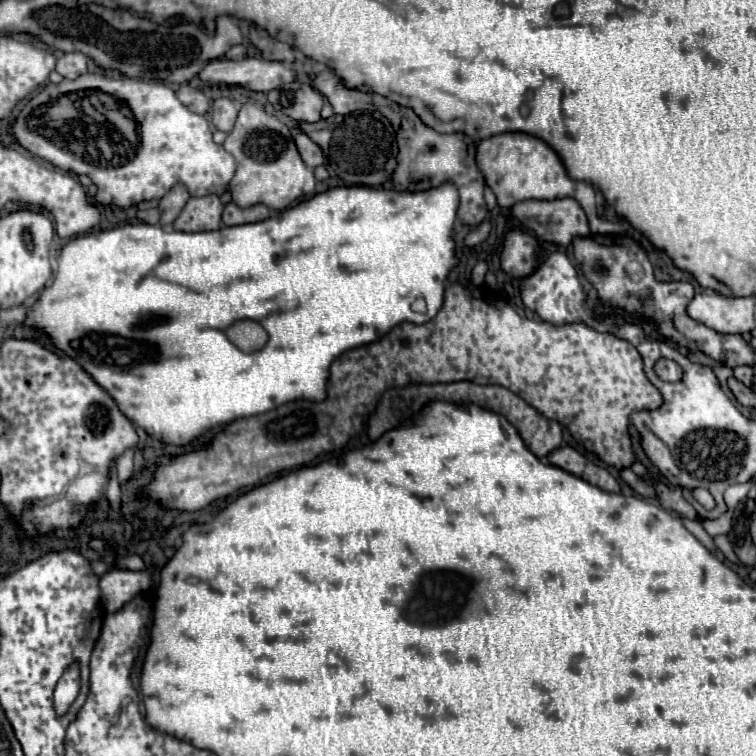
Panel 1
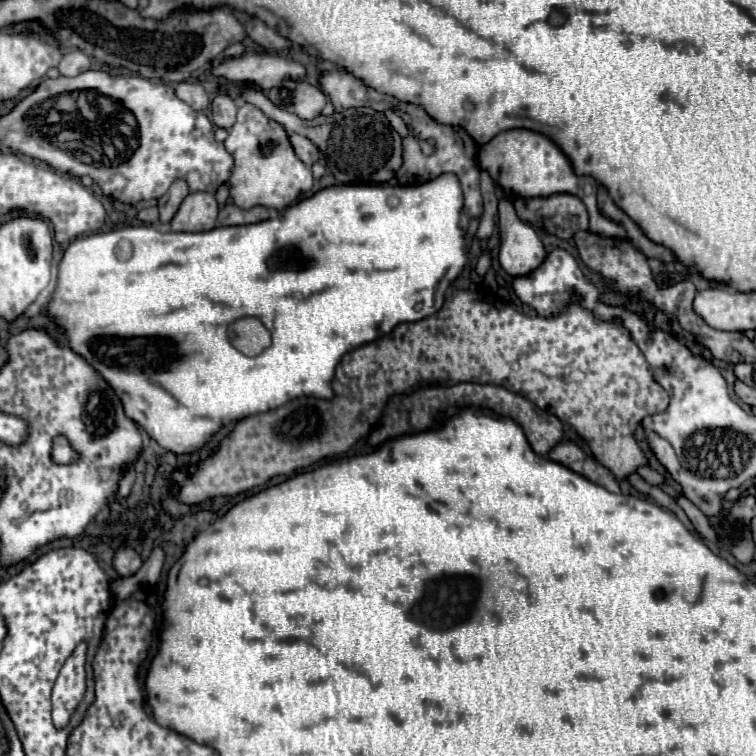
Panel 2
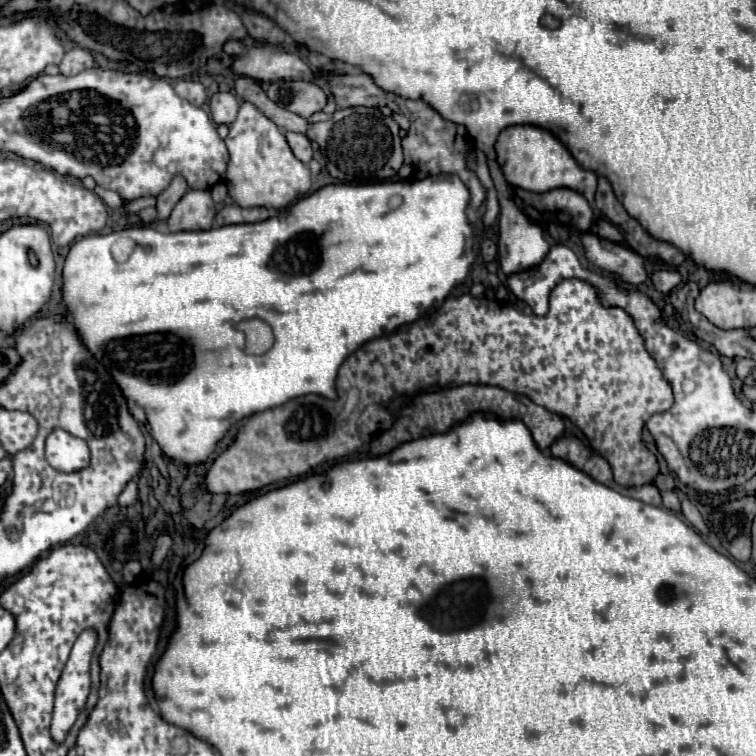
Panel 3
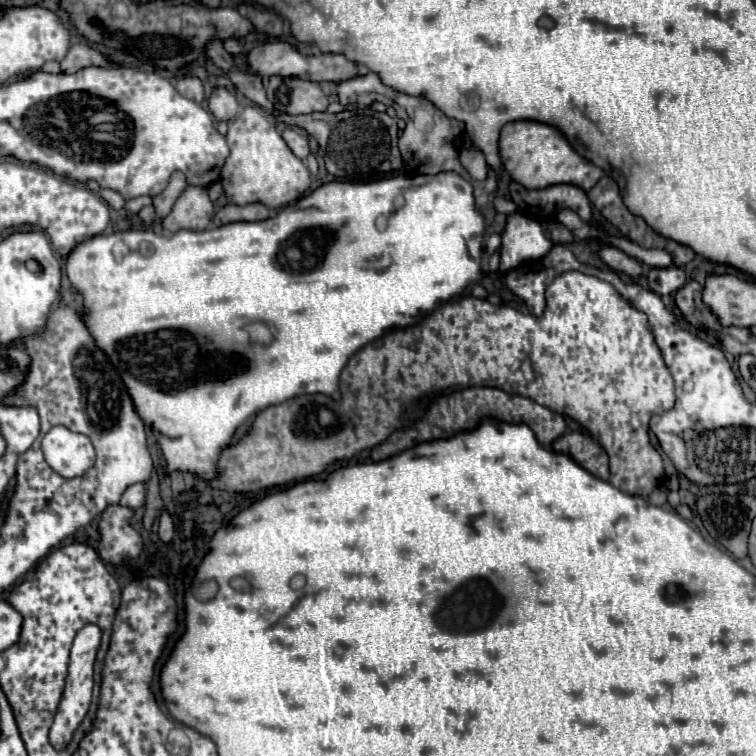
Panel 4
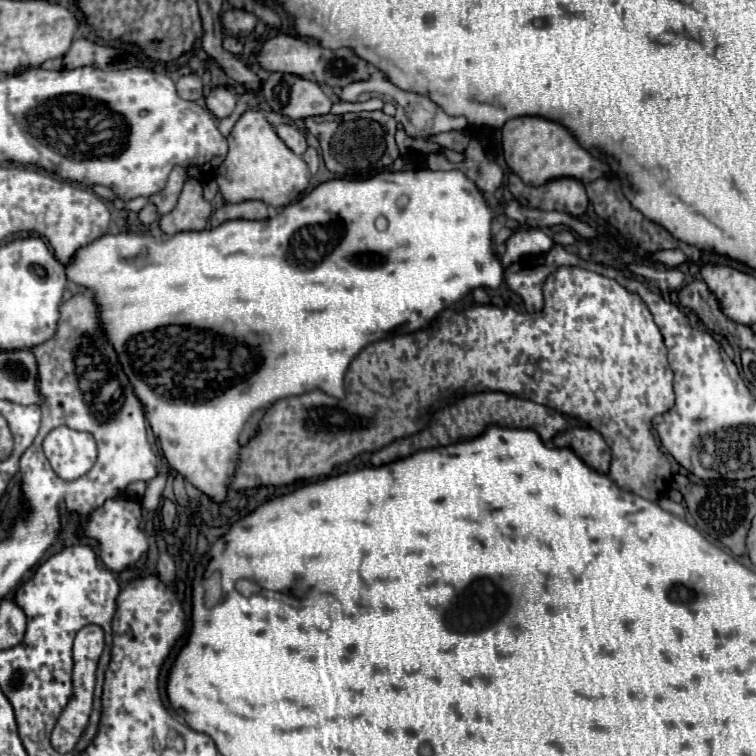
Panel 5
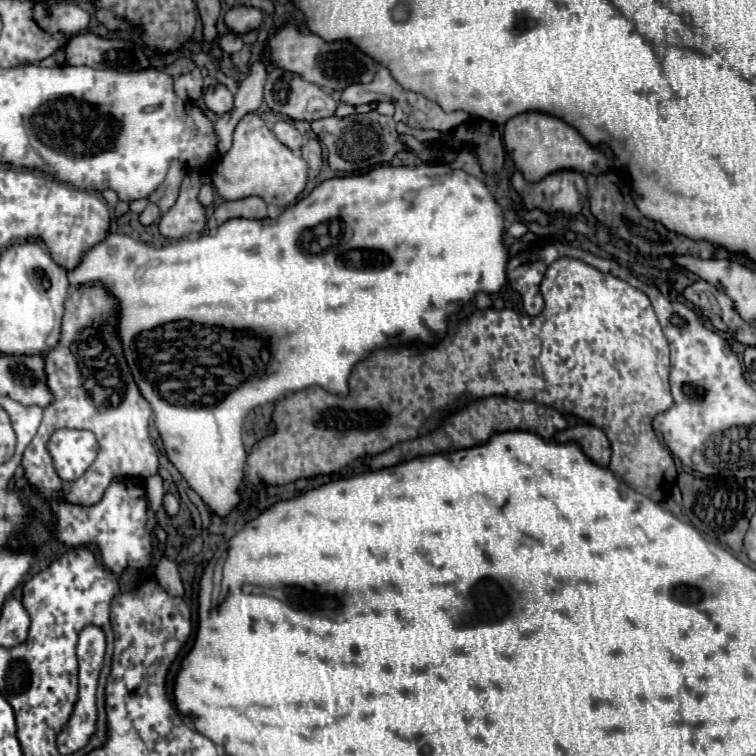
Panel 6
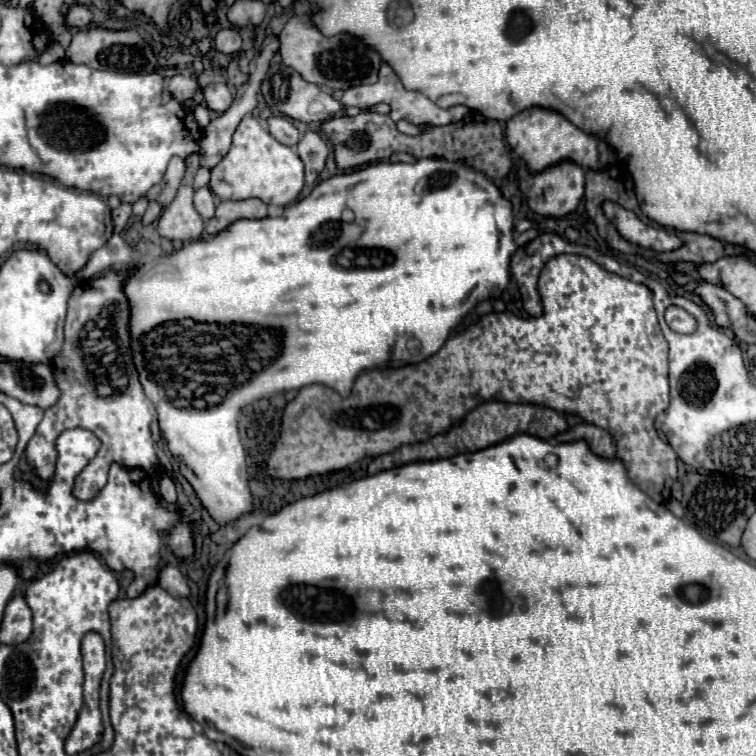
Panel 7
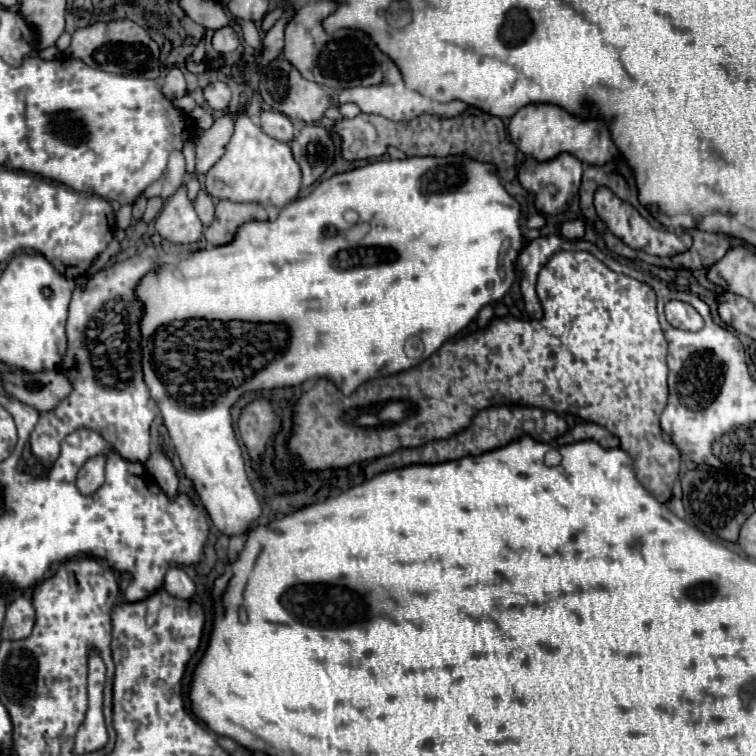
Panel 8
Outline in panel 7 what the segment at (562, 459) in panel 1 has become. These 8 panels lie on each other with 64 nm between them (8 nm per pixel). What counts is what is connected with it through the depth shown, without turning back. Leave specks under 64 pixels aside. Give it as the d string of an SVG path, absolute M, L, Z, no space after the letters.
M578 424L578 426L574 426L574 428L570 428L570 430L562 432L562 434L558 434L554 440L556 442L584 440L596 456L606 458L606 460L612 458L614 452L616 452L614 438L606 430L602 430L602 428L594 426L594 424Z

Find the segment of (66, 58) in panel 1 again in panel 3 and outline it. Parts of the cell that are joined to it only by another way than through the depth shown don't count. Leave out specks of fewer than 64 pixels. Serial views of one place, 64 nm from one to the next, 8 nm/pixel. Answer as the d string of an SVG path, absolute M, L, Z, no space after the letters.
M74 46L72 50L68 50L64 54L64 60L60 62L60 74L64 74L64 76L80 74L86 68L94 68L94 58L88 50L84 50L80 46Z

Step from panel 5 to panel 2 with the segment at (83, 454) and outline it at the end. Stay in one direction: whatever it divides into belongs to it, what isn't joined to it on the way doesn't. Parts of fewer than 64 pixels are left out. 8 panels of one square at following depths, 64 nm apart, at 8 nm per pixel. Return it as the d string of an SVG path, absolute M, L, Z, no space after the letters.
M58 436L54 440L54 448L52 448L52 458L58 462L58 464L68 464L76 458L76 452L72 450L72 446L68 444L68 440L64 440L62 436Z

